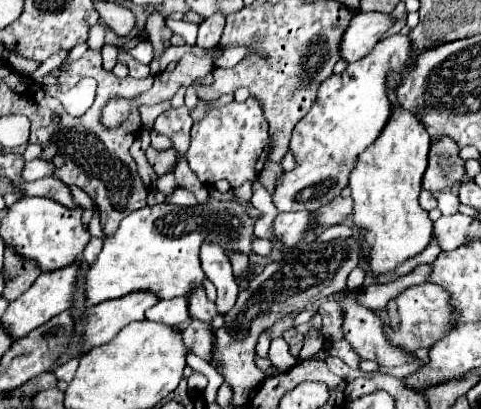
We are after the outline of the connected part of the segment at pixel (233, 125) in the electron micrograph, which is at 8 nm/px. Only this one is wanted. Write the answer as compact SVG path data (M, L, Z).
M247 99L243 103L229 103L217 109L211 109L205 119L195 123L191 127L191 147L187 151L187 163L191 171L199 177L199 181L219 181L227 179L233 187L243 185L245 181L253 183L252 205L261 211L261 217L257 221L259 237L269 239L277 251L285 257L287 253L293 253L293 247L287 247L273 239L273 219L277 217L277 209L273 205L271 194L263 189L259 182L259 173L263 169L267 149L269 147L269 133L267 133L267 121L263 117L263 111L255 99Z

